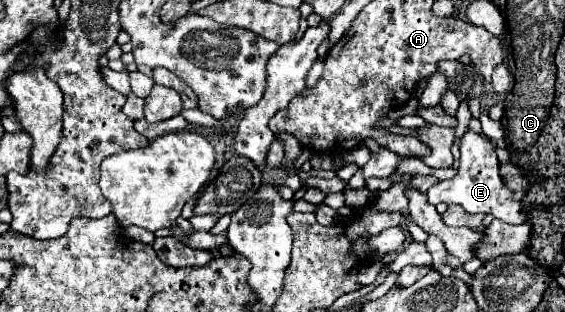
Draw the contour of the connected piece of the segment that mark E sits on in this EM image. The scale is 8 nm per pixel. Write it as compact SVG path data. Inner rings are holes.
M468 131L460 139L460 167L458 175L450 181L440 181L428 191L428 201L432 205L446 203L446 205L460 205L468 213L492 213L496 219L520 225L526 221L526 211L522 209L522 203L514 201L512 191L500 181L500 163L495 153L494 145L488 139Z

